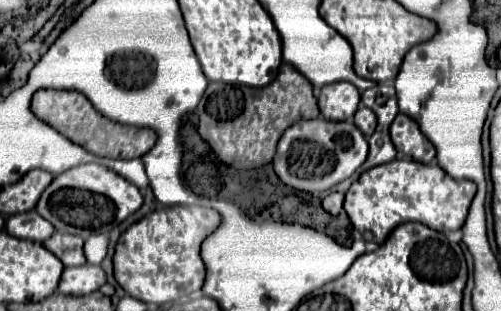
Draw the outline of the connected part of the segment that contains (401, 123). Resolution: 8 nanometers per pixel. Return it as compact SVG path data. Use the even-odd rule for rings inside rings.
M399 113L391 125L391 141L397 151L411 155L415 161L429 163L435 157L433 143L421 133L419 125L403 113Z

